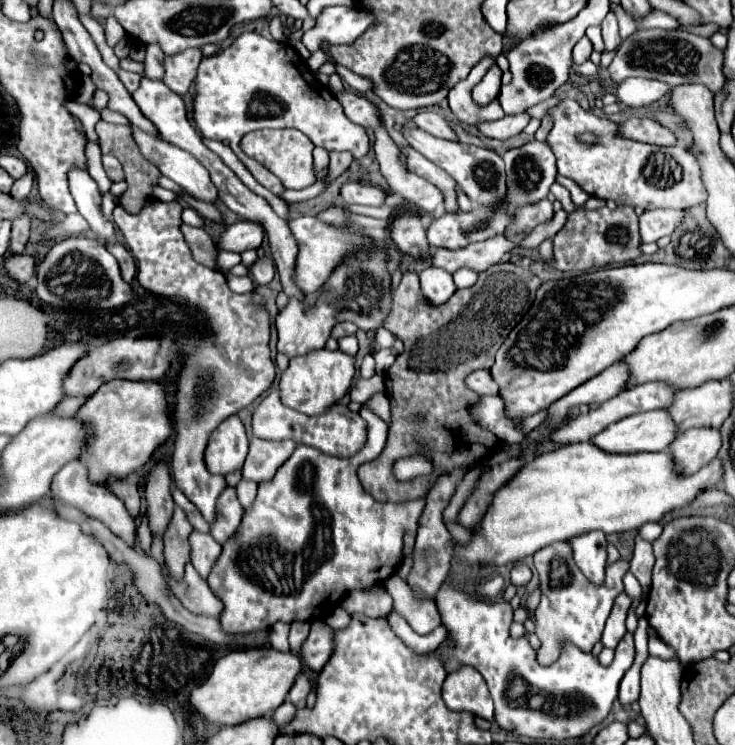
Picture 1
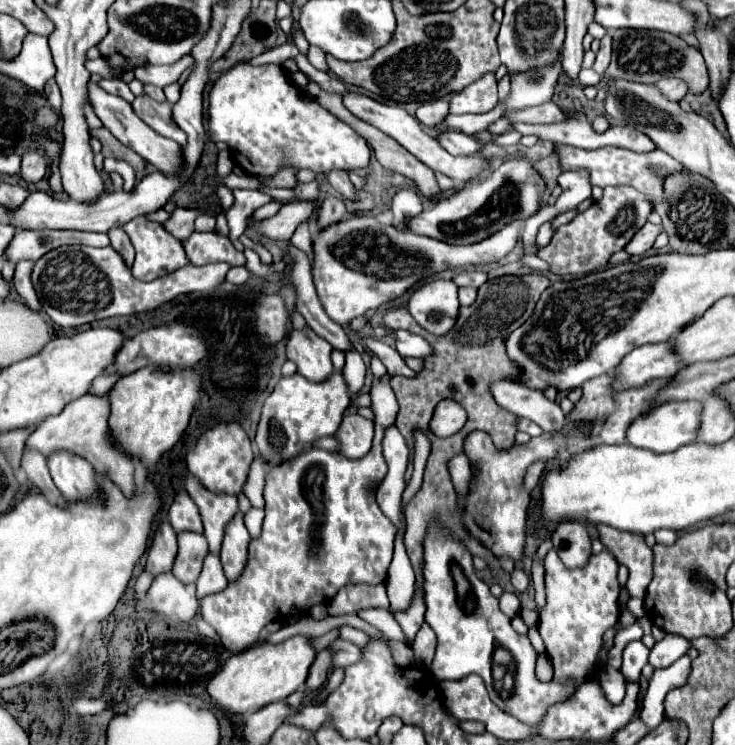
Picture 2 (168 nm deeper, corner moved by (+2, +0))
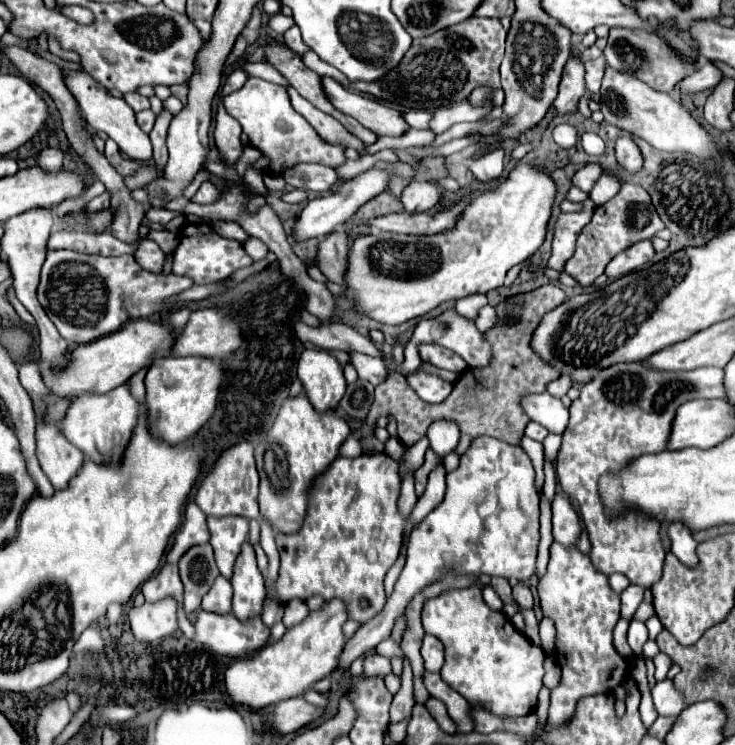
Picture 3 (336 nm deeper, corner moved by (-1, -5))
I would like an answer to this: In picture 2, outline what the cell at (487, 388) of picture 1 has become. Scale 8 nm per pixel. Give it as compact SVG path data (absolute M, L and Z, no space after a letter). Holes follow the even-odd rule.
M499 381L491 385L491 391L503 409L537 423L545 433L555 433L565 425L561 407L549 401L539 389L531 389L517 381Z

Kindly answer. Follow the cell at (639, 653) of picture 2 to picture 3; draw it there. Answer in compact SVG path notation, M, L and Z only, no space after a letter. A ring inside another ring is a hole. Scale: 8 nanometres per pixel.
M630 620L630 630L628 630L628 644L634 652L636 658L642 658L642 646L648 640L648 630L644 622L640 620Z

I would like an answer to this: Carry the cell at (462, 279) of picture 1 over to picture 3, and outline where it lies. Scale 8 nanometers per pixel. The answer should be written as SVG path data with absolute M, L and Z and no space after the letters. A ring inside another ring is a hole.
M486 304L486 306L482 306L482 308L478 310L476 326L480 328L480 332L486 332L486 328L490 330L490 328L494 326L494 320L496 320L496 316L494 316L494 308Z

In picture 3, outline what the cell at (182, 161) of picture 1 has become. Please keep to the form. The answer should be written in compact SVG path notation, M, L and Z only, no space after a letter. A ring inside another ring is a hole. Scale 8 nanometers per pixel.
M64 70L62 74L64 74L66 88L72 92L72 96L76 98L76 102L82 108L82 114L84 114L86 122L94 130L106 132L128 158L140 160L140 162L150 162L152 160L152 142L150 142L148 134L142 132L142 128L138 126L136 116L134 116L134 110L126 104L124 98L114 98L106 88L102 88L102 84L98 84L86 72L70 72L70 70Z

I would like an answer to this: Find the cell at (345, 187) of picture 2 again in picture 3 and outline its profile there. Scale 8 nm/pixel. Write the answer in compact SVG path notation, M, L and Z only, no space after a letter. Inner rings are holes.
M296 164L282 174L286 184L294 188L314 190L314 192L330 192L330 188L338 182L338 174L334 168L322 164Z

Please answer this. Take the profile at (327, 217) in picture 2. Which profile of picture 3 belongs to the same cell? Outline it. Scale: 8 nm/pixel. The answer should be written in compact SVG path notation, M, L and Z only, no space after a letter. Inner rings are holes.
M334 230L330 236L320 238L318 252L316 252L316 264L322 270L322 274L330 280L342 286L342 272L346 270L346 254L348 254L348 236L344 230Z

